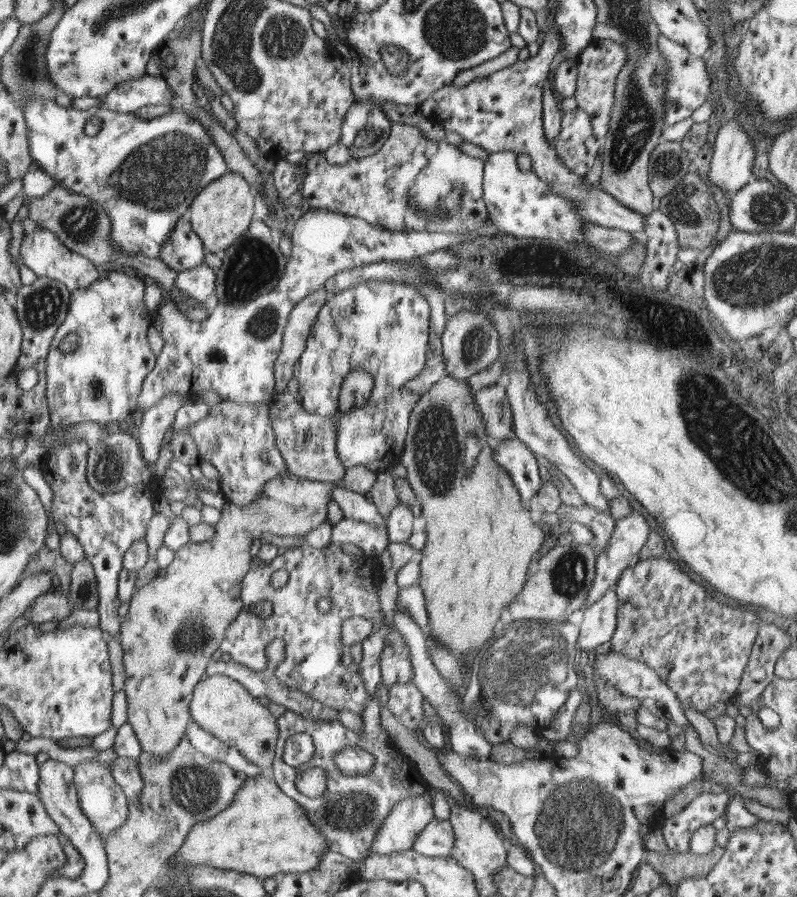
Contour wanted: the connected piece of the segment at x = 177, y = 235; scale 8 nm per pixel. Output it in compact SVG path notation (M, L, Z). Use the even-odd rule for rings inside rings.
M187 218L176 223L170 235L158 257L166 266L180 272L205 263L206 251L202 240L193 232Z

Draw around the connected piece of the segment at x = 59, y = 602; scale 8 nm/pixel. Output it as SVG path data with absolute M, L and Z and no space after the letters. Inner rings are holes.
M59 590L44 593L35 598L26 614L33 624L50 620L62 621L72 613L69 603L68 595L63 595Z

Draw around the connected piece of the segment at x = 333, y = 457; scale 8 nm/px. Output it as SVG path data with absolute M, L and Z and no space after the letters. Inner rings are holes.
M288 392L276 393L267 405L278 450L292 475L321 482L343 479L346 469L340 463L336 450L339 415L323 416L307 412L298 397Z

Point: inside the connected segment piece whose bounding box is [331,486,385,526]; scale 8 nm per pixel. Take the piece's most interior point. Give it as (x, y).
(354, 505)

